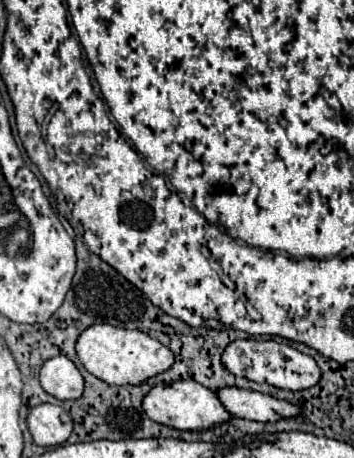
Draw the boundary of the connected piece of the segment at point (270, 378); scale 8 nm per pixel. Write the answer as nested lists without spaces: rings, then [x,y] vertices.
[[[236,339],[224,349],[222,363],[226,365],[226,369],[230,369],[230,373],[234,373],[238,377],[246,377],[256,383],[268,383],[268,385],[274,385],[280,389],[292,389],[292,391],[310,389],[322,377],[322,371],[312,357],[300,353],[298,349],[294,349],[286,343],[276,343],[272,339],[262,339],[262,341]]]

